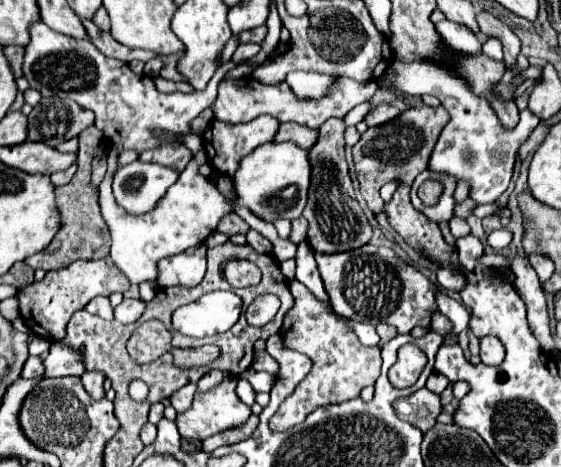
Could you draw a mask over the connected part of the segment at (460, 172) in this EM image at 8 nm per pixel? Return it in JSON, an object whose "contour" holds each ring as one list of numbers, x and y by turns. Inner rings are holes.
{"contour":[[421,59,413,63,393,61,385,71,385,79,379,79,377,83,381,89,387,89,391,93,435,95,441,101,441,105,449,111,451,121,441,131,441,137,429,161,429,169,439,173,449,173,457,179,467,179,471,183,469,197,473,197,479,205,495,203,501,197,501,193,509,187,517,149,539,123,539,117,535,117,535,113,523,109,517,127,503,129,501,121,497,119,495,111,491,109,485,97,475,95,471,85,467,85,463,77,459,77,459,73,455,73,451,67,439,67,439,63,433,63,429,59]]}

